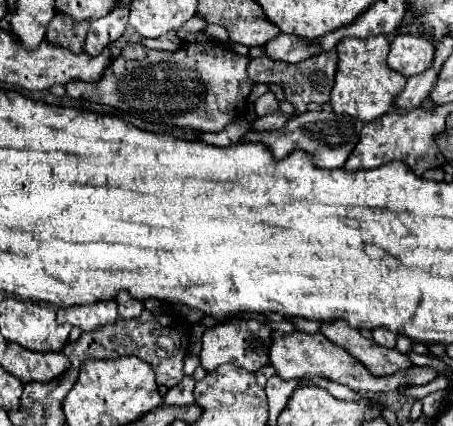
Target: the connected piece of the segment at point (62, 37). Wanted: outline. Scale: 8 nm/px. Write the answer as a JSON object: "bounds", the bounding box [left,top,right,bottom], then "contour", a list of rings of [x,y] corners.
{"bounds":[46,16,88,52],"contour":[[[54,16],[46,28],[46,42],[52,46],[62,46],[72,52],[80,52],[84,46],[88,24],[82,22],[78,26],[70,26],[70,22],[62,22],[62,18]]]}

